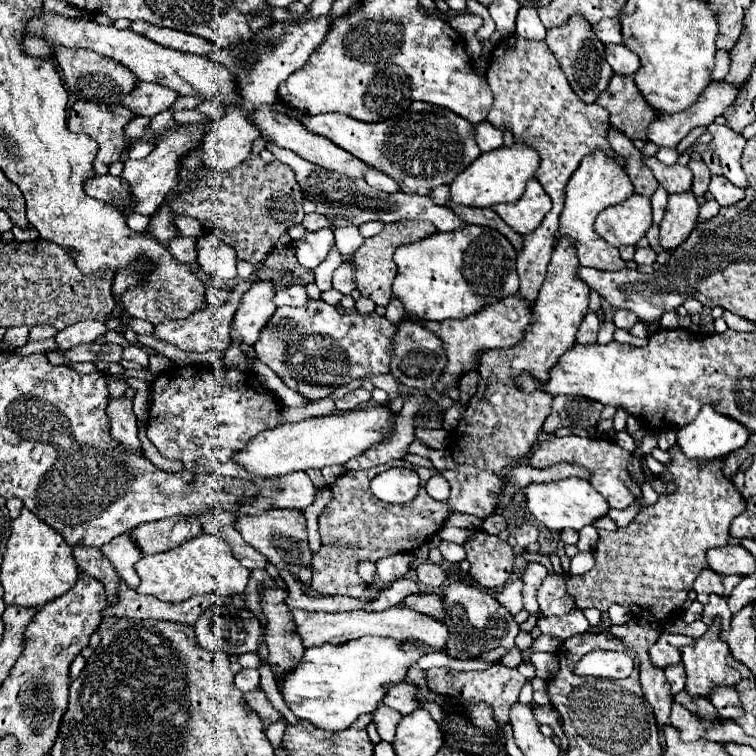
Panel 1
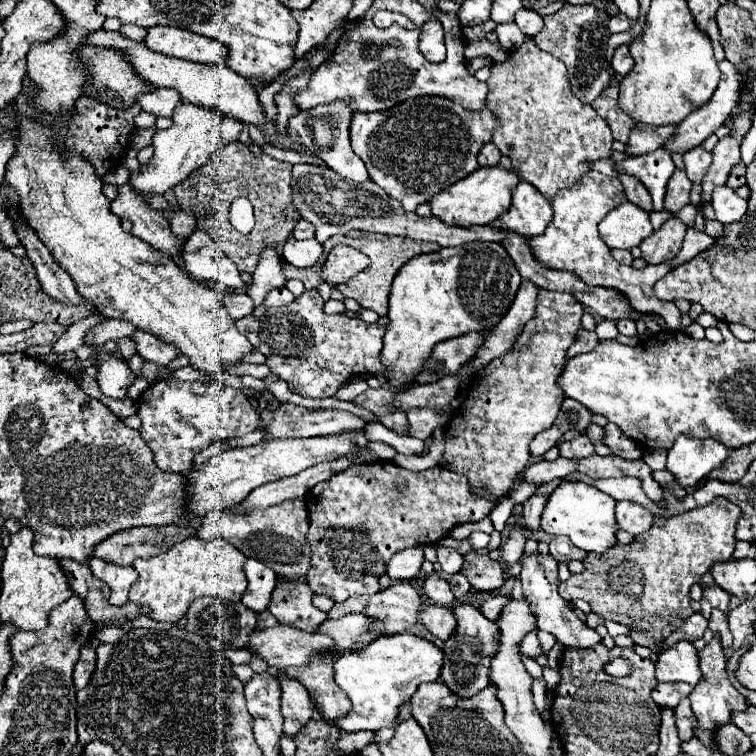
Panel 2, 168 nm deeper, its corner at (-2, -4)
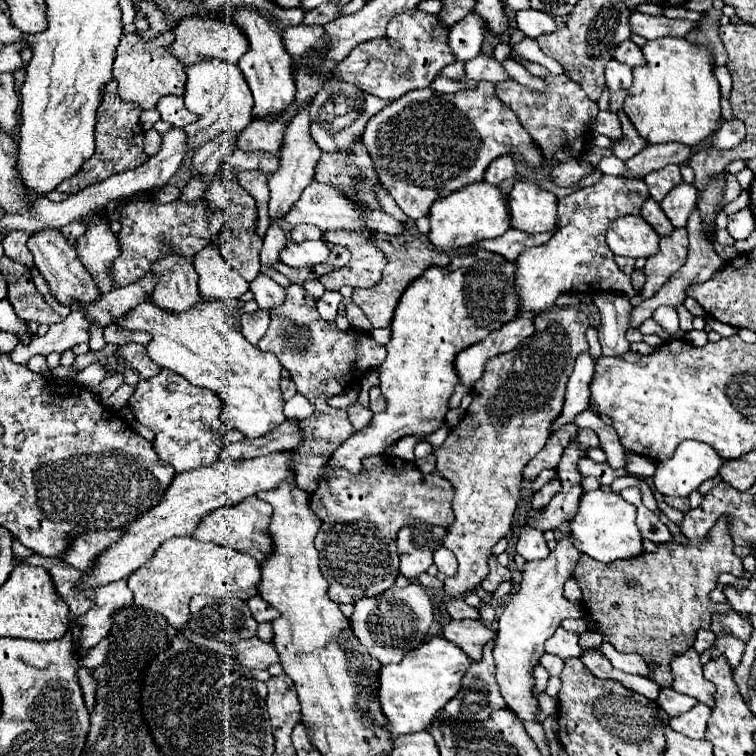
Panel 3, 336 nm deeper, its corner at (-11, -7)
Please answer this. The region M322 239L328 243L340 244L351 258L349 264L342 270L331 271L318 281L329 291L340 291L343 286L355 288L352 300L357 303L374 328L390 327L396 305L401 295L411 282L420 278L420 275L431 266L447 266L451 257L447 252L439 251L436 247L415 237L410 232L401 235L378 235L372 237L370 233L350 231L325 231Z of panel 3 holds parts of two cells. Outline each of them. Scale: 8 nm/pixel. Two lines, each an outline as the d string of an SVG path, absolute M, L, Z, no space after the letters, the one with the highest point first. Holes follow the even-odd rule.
M325 231L322 239L328 243L340 244L351 258L342 270L331 271L318 281L329 291L340 291L343 286L352 288L374 287L382 278L387 260L378 246L374 245L370 233L350 231Z
M404 232L396 236L374 236L373 242L384 253L387 260L385 270L379 283L374 287L355 288L352 300L361 307L363 313L371 320L374 328L384 328L391 326L399 298L410 283L420 278L420 275L431 266L447 266L451 262L451 257L447 252L439 251L427 241L423 241L421 237L415 237L410 232Z

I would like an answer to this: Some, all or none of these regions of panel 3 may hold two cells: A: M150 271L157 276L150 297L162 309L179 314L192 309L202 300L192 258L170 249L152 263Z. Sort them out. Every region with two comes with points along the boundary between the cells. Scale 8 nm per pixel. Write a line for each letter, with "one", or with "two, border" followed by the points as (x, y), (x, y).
A: one

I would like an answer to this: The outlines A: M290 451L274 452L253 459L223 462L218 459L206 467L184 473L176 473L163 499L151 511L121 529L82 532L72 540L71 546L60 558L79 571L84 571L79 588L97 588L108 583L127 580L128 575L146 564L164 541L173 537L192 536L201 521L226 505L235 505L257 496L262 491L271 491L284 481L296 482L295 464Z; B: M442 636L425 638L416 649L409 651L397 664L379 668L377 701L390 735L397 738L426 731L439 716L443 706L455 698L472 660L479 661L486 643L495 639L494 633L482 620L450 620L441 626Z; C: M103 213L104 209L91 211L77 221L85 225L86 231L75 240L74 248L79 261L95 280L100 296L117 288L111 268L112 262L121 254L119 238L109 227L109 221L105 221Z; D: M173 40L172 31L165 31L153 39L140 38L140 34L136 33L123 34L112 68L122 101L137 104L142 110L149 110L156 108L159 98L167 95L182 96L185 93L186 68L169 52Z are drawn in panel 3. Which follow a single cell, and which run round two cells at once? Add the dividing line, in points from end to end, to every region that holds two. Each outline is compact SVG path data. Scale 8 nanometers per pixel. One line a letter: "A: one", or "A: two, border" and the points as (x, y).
A: two, border (124, 528), (122, 535), (97, 558), (91, 567), (84, 571)
B: two, border (441, 636), (454, 642), (471, 660)
C: one
D: one

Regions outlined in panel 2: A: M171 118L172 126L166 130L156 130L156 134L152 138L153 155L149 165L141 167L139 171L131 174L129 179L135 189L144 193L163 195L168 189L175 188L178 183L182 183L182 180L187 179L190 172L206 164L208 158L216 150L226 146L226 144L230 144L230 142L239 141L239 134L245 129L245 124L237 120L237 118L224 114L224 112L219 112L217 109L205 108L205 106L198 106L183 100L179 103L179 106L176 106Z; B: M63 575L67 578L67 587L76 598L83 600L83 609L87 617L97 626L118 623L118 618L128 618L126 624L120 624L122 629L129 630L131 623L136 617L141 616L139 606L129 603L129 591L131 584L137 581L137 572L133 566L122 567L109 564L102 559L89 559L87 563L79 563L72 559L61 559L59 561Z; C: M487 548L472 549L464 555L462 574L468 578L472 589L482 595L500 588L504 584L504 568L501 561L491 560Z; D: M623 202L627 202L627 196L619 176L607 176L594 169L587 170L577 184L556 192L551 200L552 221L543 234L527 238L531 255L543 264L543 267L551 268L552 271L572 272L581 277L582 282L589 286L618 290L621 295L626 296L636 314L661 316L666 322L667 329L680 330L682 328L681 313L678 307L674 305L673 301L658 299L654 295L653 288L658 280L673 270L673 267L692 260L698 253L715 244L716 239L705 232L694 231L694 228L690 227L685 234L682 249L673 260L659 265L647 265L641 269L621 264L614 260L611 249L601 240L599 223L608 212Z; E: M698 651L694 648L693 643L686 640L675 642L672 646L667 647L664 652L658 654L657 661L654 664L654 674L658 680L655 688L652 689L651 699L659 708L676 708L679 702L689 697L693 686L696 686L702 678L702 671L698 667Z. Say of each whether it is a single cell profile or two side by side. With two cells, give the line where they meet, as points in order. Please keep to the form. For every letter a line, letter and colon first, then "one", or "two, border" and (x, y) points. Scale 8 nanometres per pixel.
A: one
B: two, border (87, 563), (90, 572), (106, 586), (109, 592), (106, 600), (112, 606), (128, 603)
C: one
D: one
E: two, border (658, 683), (685, 682), (692, 687)

